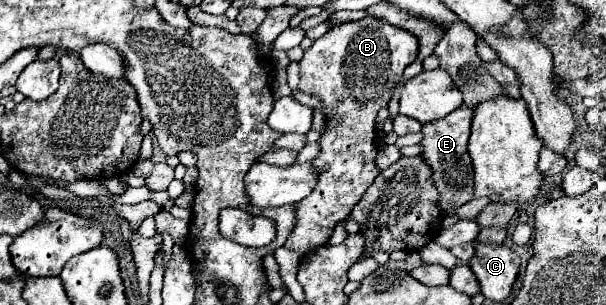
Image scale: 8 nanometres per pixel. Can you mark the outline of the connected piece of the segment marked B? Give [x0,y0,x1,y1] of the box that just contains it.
[285,16,417,254]

